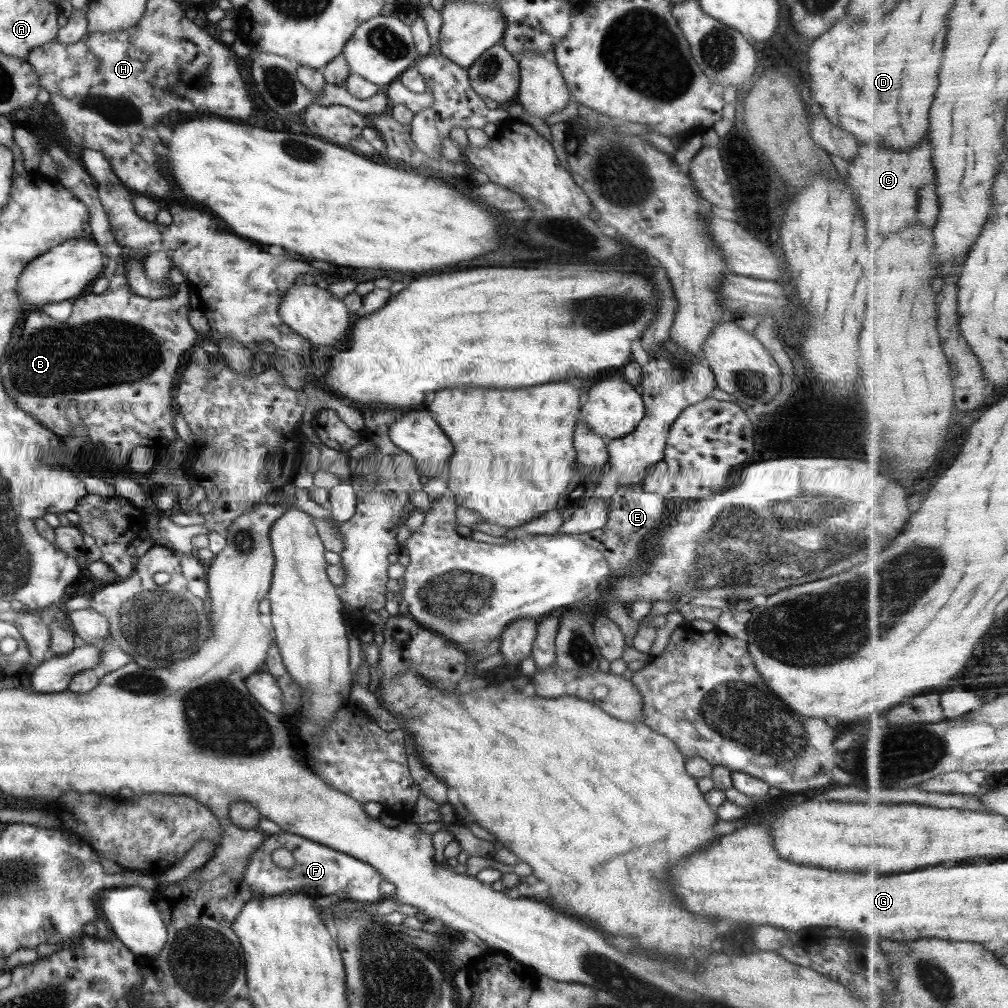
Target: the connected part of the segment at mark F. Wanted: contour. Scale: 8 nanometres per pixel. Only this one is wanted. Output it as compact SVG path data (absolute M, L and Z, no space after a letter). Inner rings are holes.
M283 830L278 834L266 835L258 848L251 852L243 872L243 881L250 886L256 897L303 892L317 900L319 896L344 891L350 895L349 900L367 905L385 896L379 889L382 880L381 874L367 862ZM278 848L286 848L292 853L295 860L292 868L280 868L274 864L271 854Z

